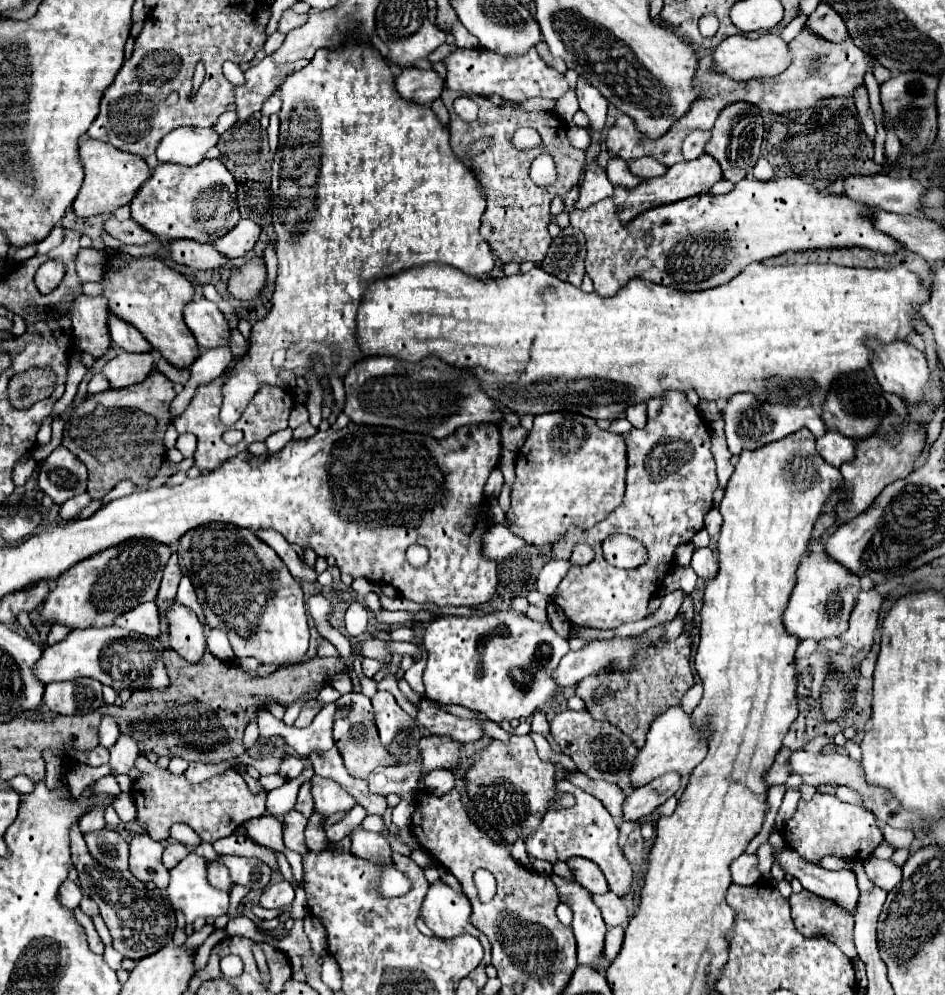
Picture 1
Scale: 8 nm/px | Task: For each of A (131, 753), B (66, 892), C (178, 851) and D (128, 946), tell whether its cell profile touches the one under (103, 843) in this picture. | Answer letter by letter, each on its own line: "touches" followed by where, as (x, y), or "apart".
A: apart
B: apart
C: apart
D: touches (96, 860)

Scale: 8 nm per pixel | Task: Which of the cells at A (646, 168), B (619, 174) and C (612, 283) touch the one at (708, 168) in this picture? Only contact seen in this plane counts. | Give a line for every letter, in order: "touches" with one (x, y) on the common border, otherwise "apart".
A: touches (657, 177)
B: touches (630, 188)
C: touches (650, 208)

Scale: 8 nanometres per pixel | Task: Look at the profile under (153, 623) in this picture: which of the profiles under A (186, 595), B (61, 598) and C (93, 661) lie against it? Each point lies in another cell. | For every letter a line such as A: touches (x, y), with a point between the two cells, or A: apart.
A: apart
B: touches (132, 609)
C: touches (134, 631)

